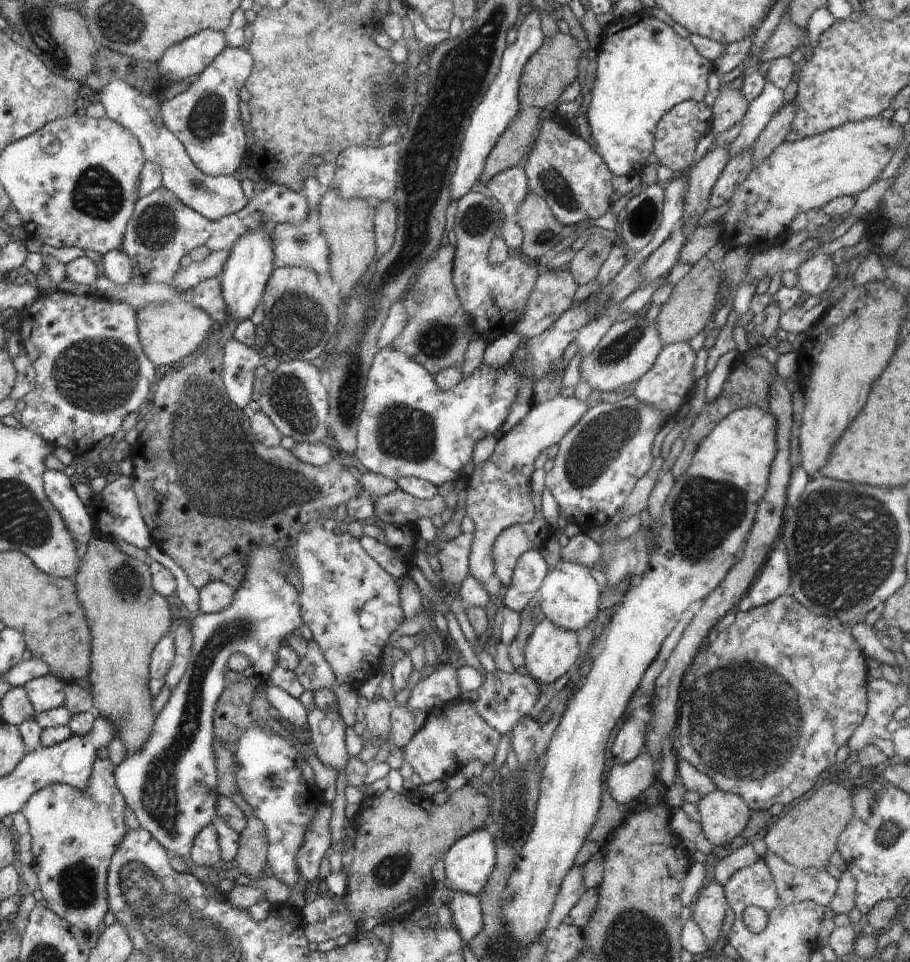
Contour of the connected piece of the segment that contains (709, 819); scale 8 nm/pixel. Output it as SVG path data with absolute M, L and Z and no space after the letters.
M718 788L711 793L701 795L696 803L701 820L702 837L714 846L732 842L746 828L751 810L734 793L727 793Z

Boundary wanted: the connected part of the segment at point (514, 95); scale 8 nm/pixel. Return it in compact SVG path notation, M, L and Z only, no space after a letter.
M525 7L523 16L516 26L517 39L511 45L507 45L502 55L498 74L472 113L464 133L464 140L460 145L457 167L452 182L449 184L451 201L462 198L471 191L471 188L477 186L479 176L484 170L486 157L494 148L503 130L514 117L517 117L519 107L518 79L521 77L522 69L528 59L542 46L544 36L540 29L541 18L542 12L536 7Z

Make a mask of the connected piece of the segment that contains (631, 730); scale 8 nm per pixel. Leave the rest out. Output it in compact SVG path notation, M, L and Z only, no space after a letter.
M629 717L619 730L612 749L613 764L625 765L637 759L643 752L646 724Z

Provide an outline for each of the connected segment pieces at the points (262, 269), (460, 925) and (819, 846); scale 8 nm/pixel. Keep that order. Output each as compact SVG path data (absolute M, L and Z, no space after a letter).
M263 227L243 234L231 247L229 259L218 279L229 318L242 322L250 319L256 306L261 302L265 284L270 278L273 266L273 242L269 242L272 229Z
M452 892L450 902L453 926L459 932L464 942L470 942L472 938L483 931L482 907L477 896L466 893Z
M820 781L812 792L785 809L782 818L766 830L767 850L799 869L824 869L836 852L838 837L853 815L849 785Z

